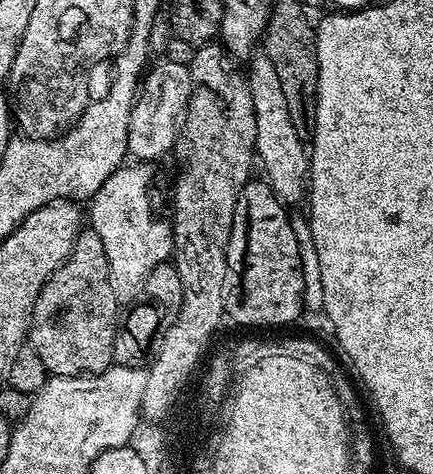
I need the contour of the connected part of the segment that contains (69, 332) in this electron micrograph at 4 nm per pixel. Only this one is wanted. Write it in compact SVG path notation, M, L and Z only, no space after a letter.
M90 228L80 229L71 255L53 272L50 280L43 285L31 313L29 344L41 356L48 375L79 376L80 374L100 374L115 362L115 343L117 341L117 318L115 313L121 304L113 292L109 280L109 256L105 256L105 244Z

